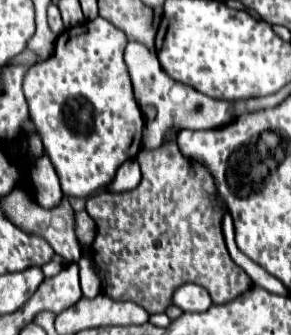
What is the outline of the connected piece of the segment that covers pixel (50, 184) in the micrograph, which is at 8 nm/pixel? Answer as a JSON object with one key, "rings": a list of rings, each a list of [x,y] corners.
{"rings":[[[42,155],[36,159],[34,169],[30,171],[30,179],[32,179],[32,187],[34,187],[34,199],[40,207],[50,209],[50,207],[58,205],[60,199],[64,197],[60,183],[58,183],[58,175],[56,175],[54,165],[50,163],[48,155]]]}

